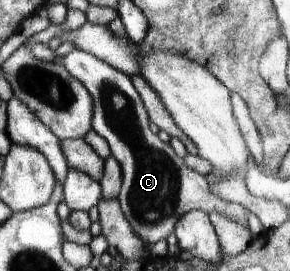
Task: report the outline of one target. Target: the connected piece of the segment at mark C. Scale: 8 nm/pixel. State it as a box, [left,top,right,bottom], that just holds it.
[61,49,249,247]

